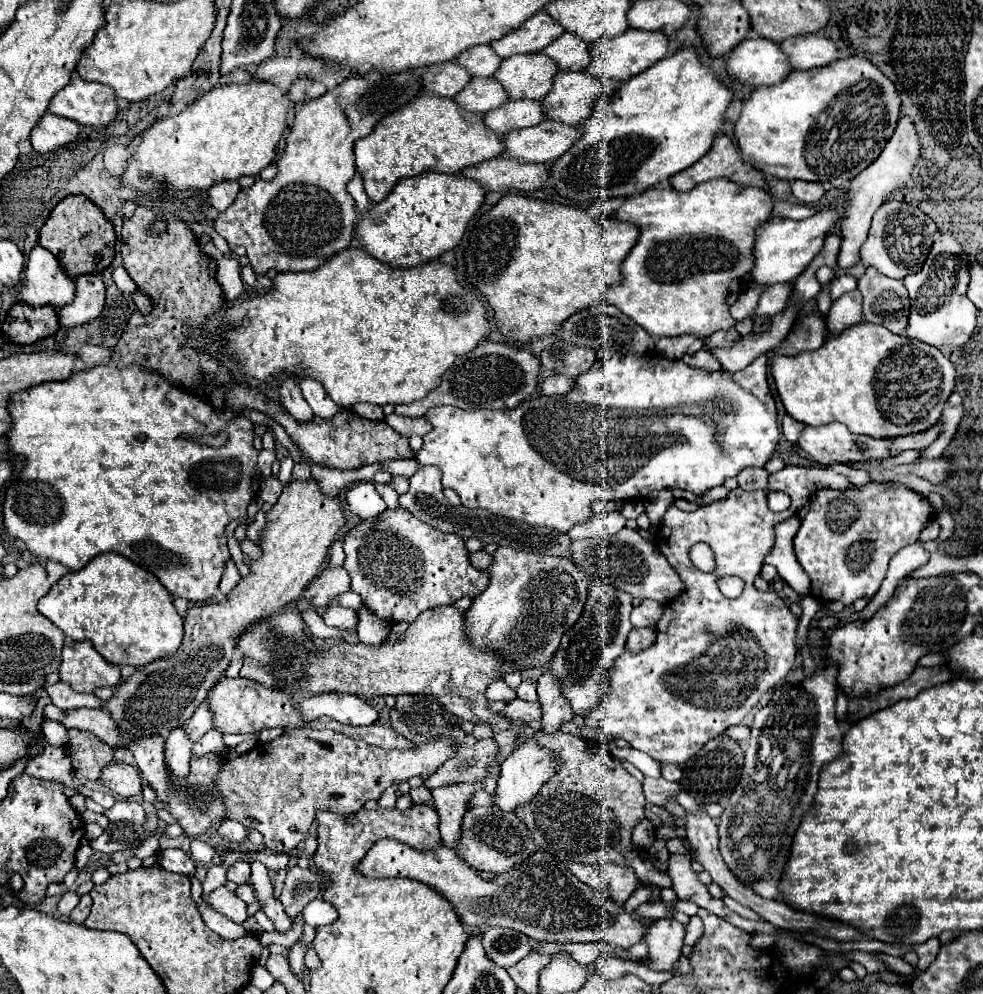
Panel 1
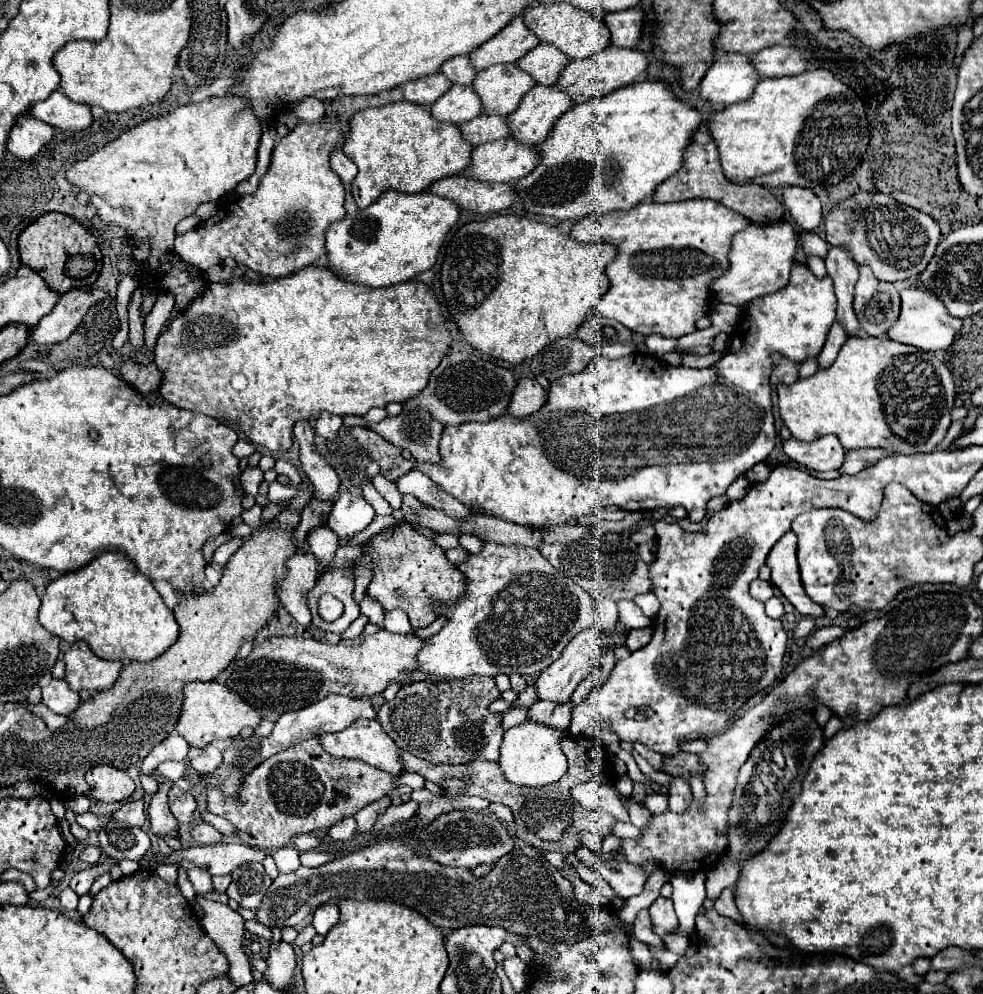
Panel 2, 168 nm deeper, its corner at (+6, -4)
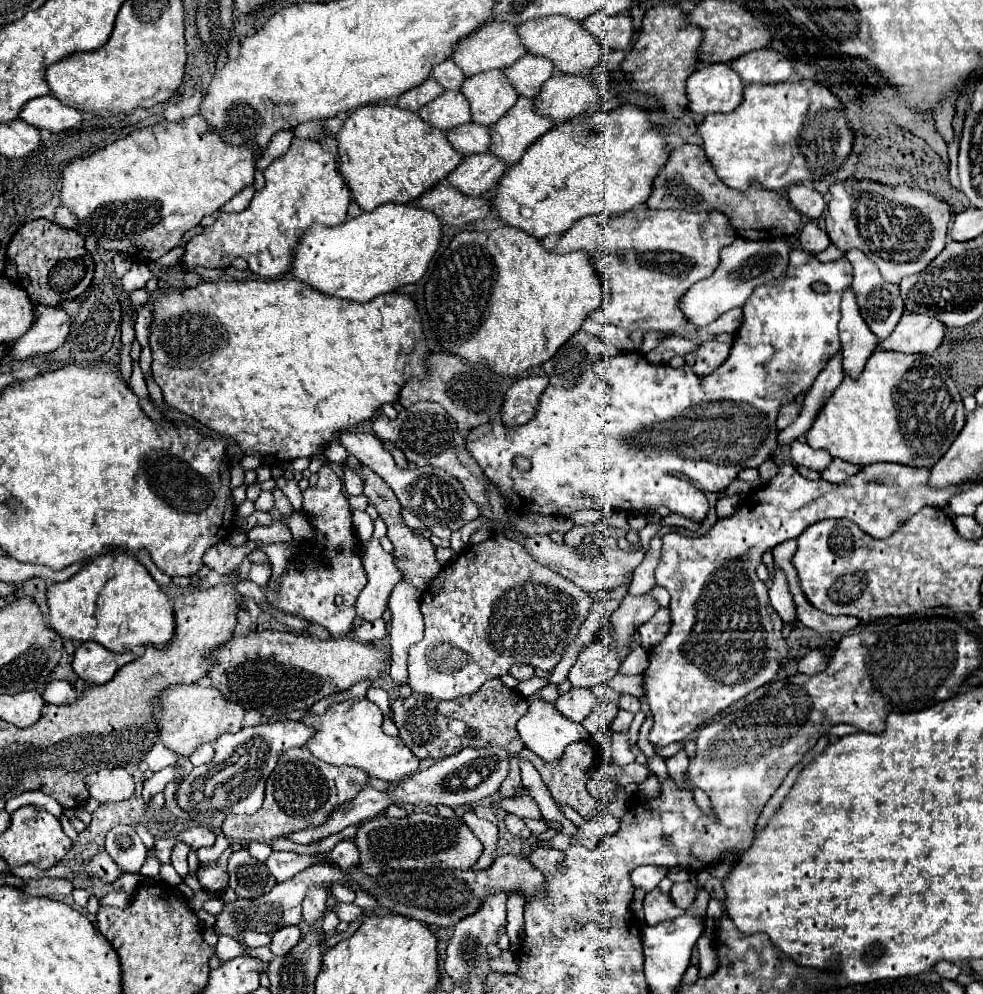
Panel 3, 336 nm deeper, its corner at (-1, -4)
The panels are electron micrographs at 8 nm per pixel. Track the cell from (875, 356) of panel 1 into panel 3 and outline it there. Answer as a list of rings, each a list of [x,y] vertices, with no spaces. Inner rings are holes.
[[[876,350],[866,362],[866,368],[858,380],[850,380],[846,376],[842,384],[834,390],[834,394],[818,414],[814,426],[806,432],[806,438],[812,448],[828,450],[832,458],[840,458],[858,466],[868,466],[876,462],[898,462],[916,468],[932,468],[956,440],[962,428],[962,398],[956,390],[954,380],[948,376],[946,368],[938,360],[926,354],[900,354]]]

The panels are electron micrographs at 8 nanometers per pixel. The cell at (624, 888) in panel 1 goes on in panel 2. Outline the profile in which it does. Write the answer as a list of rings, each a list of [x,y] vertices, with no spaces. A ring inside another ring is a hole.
[[[585,846],[577,850],[577,858],[585,866],[593,868],[601,878],[605,878],[609,882],[609,886],[615,890],[615,894],[621,898],[629,898],[629,896],[639,894],[643,890],[645,880],[647,880],[647,872],[641,870],[641,866],[629,864],[625,860],[605,862]]]

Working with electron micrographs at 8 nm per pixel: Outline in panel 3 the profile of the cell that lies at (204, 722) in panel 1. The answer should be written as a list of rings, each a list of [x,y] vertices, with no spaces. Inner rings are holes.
[[[156,742],[156,744],[150,748],[150,752],[144,756],[144,762],[148,764],[148,768],[150,768],[152,772],[158,772],[158,770],[162,770],[162,768],[166,768],[166,766],[176,764],[176,762],[178,762],[178,756],[176,756],[174,752],[170,752],[168,748],[164,748],[162,742]]]

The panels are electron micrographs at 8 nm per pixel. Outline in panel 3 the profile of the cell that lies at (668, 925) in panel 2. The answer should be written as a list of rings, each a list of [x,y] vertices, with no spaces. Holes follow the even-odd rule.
[[[678,882],[678,884],[674,884],[672,890],[670,890],[672,902],[674,902],[678,908],[684,908],[684,910],[696,900],[696,894],[698,894],[698,886],[694,886],[692,882]]]

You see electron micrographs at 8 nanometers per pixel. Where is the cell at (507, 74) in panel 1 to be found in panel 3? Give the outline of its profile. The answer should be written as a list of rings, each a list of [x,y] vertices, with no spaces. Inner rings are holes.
[[[490,70],[464,80],[460,92],[470,102],[472,122],[492,126],[516,104],[518,92],[504,78],[502,70]]]

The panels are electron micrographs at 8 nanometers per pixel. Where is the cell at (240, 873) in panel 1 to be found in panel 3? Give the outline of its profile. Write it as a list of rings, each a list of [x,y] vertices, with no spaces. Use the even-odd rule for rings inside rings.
[[[208,866],[208,868],[198,868],[196,872],[196,878],[198,882],[202,884],[204,890],[208,892],[222,892],[226,886],[228,886],[228,874],[218,868],[218,866]]]

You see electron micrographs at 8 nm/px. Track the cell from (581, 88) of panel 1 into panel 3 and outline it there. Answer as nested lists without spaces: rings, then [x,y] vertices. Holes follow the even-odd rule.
[[[518,98],[518,102],[492,126],[490,154],[512,166],[522,158],[524,150],[550,128],[552,122],[534,112],[532,98]]]

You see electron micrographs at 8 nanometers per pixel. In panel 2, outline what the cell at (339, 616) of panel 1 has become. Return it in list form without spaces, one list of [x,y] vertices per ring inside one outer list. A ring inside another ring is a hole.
[[[359,616],[357,620],[353,620],[353,624],[345,632],[341,632],[341,638],[357,638],[363,632],[365,624],[367,624],[367,618],[365,616]]]

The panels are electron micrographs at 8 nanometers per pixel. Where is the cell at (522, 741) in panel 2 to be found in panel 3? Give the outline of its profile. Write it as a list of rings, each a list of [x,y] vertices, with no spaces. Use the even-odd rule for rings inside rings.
[[[534,698],[528,704],[528,712],[524,714],[524,718],[518,720],[516,728],[524,746],[538,754],[542,760],[558,760],[568,744],[580,742],[584,740],[584,736],[588,736],[582,724],[576,724],[566,716],[560,716],[552,702]]]

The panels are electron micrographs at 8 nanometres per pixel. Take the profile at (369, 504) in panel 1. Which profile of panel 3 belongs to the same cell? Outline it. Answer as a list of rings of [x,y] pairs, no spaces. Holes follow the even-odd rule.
[[[352,512],[352,520],[354,520],[354,530],[356,530],[356,536],[362,544],[366,544],[370,538],[372,538],[372,520],[366,512]]]

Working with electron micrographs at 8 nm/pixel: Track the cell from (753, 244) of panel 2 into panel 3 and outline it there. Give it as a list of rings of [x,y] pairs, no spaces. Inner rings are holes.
[[[736,238],[732,246],[722,248],[720,264],[716,272],[700,282],[696,282],[678,302],[680,310],[684,312],[686,320],[698,328],[712,324],[720,314],[744,306],[750,298],[752,290],[764,282],[776,280],[786,272],[788,266],[788,252],[790,244],[784,238],[778,240],[764,240],[764,242],[748,242],[744,238]]]

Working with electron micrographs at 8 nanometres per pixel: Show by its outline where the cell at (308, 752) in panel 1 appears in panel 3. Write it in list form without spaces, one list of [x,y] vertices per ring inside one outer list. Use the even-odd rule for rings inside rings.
[[[292,748],[280,756],[274,772],[266,782],[266,798],[254,816],[230,814],[222,824],[222,834],[236,842],[272,842],[294,830],[320,826],[340,804],[356,798],[366,788],[368,774],[360,768],[328,766],[304,748]]]

